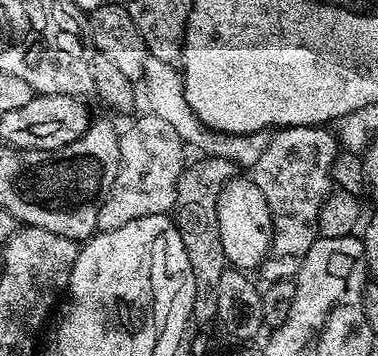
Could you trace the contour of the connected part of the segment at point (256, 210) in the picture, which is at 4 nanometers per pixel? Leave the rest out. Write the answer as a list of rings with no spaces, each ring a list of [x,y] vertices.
[[[234,178],[219,194],[217,221],[219,222],[219,242],[223,242],[226,261],[237,270],[260,269],[261,261],[269,254],[273,242],[273,219],[263,198],[263,190],[255,186],[252,178]]]

